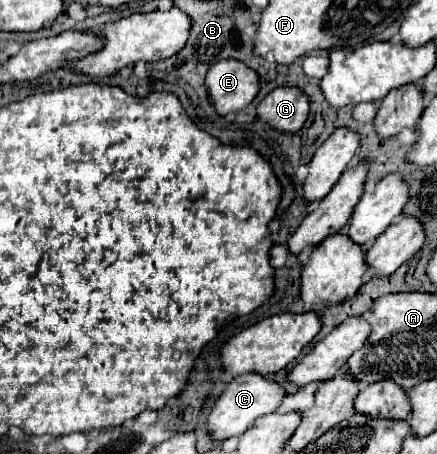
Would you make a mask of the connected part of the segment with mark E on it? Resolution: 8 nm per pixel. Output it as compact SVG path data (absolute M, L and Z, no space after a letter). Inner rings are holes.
M238 60L216 62L206 76L208 96L220 116L246 108L258 94L258 74Z

